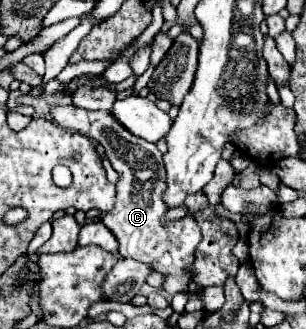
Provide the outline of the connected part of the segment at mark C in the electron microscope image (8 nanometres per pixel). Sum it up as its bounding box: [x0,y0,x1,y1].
[50,104,208,296]

